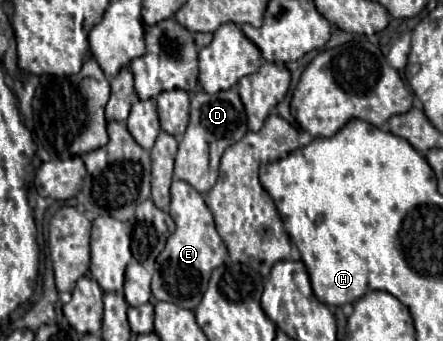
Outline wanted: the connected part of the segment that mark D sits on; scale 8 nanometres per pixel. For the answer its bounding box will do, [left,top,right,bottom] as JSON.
[175,89,247,193]

